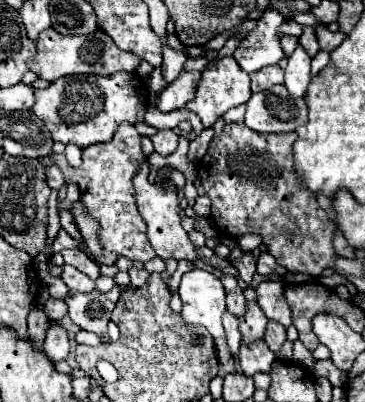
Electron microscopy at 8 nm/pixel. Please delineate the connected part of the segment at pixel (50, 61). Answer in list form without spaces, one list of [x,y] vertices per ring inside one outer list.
[[[44,29],[40,37],[36,39],[36,55],[28,61],[28,69],[34,71],[40,79],[56,81],[66,75],[80,75],[80,73],[96,73],[96,75],[112,75],[118,71],[136,71],[140,65],[140,59],[134,53],[124,53],[122,49],[116,49],[112,45],[112,39],[98,29],[92,33],[92,37],[80,37],[80,35],[60,35],[58,31]]]

